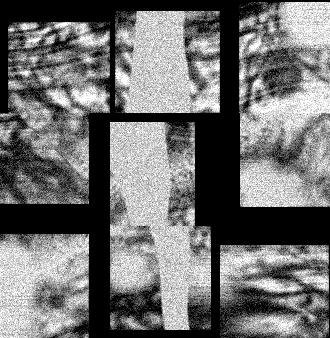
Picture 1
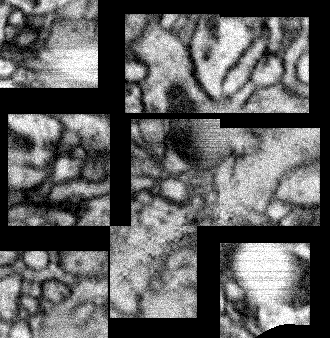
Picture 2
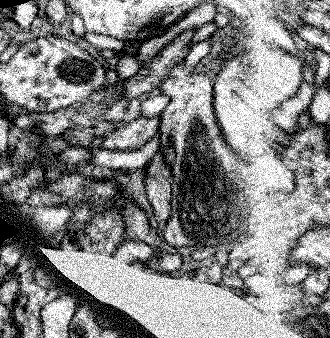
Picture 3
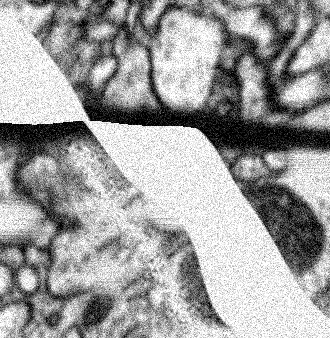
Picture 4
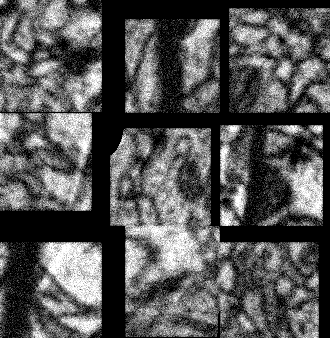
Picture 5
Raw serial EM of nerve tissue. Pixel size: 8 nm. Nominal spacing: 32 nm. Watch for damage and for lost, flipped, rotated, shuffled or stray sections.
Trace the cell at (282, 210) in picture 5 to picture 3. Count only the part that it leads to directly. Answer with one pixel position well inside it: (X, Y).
(210, 209)

